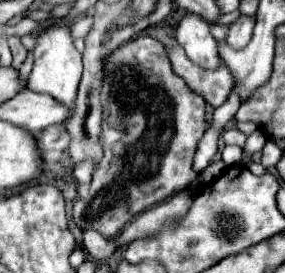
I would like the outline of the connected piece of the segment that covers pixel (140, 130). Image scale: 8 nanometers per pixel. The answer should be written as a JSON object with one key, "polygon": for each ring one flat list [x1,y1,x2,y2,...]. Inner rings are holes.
{"polygon":[[137,37,119,49,115,49,103,61,103,85,101,85,101,103,103,103,103,161,97,165,87,197,81,197,73,205,73,221,85,231,93,229,101,235,115,237,127,221,131,221,141,211,157,205,159,201,171,197,189,187,197,179,193,171,193,155,199,139,207,129,205,119,205,101,193,93,181,77,177,77,167,59,165,47,153,37]]}

